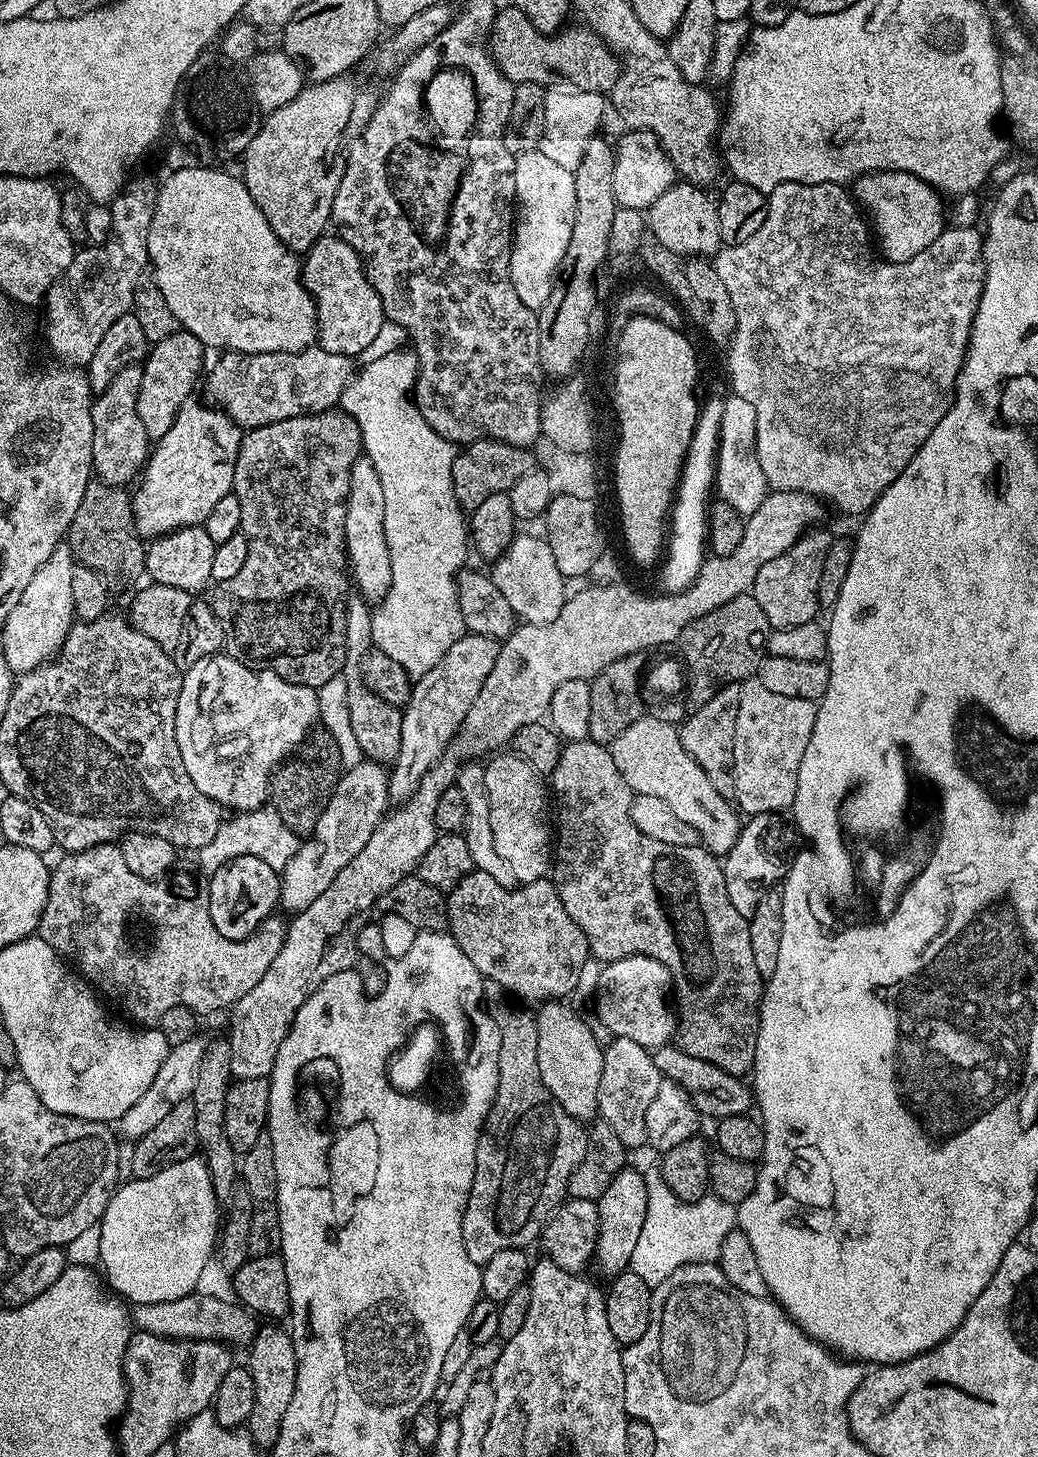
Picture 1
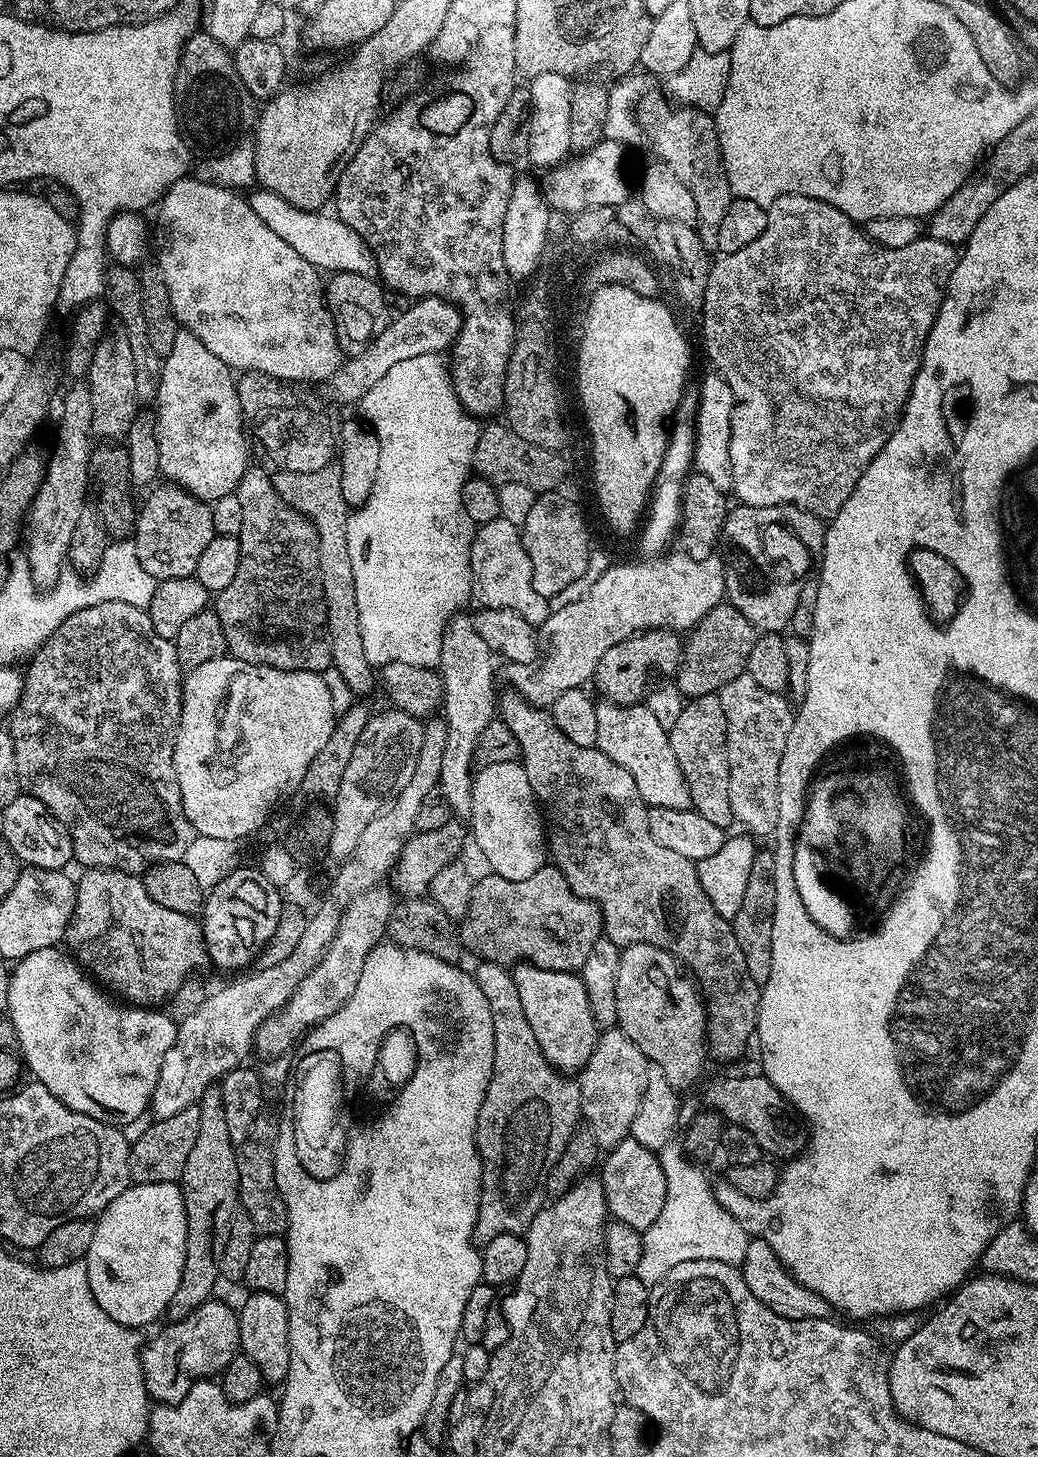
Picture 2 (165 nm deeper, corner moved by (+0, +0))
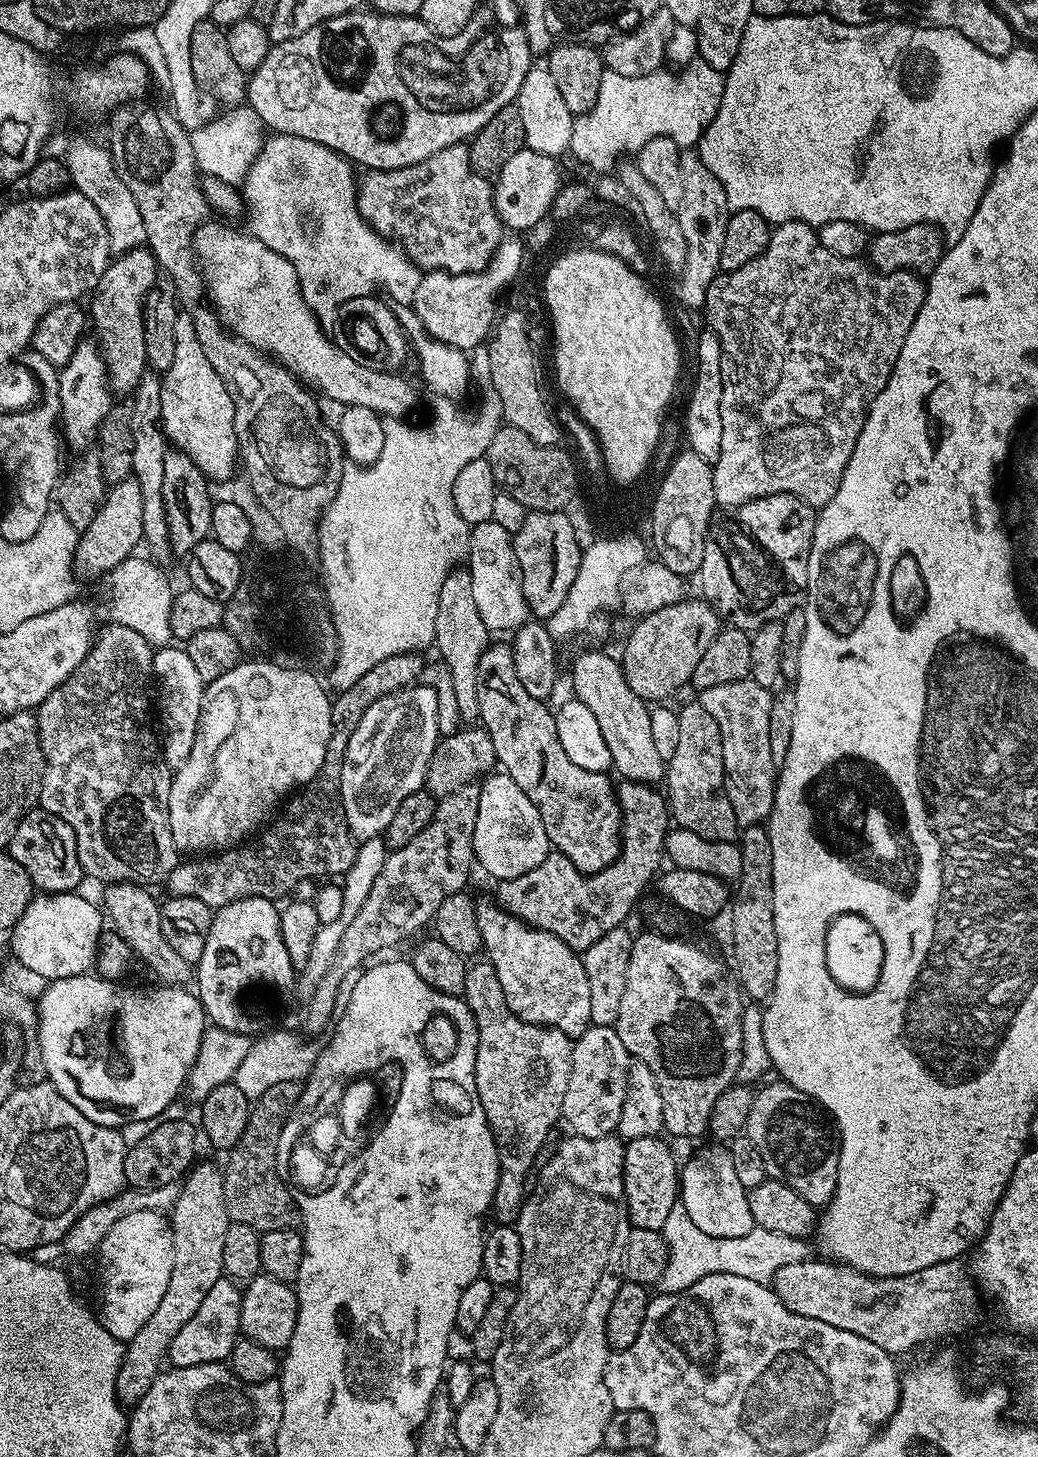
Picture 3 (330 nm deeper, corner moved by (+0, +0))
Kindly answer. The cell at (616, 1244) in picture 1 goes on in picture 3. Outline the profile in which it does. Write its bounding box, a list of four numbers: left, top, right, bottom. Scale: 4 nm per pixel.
[624,1136,680,1230]

